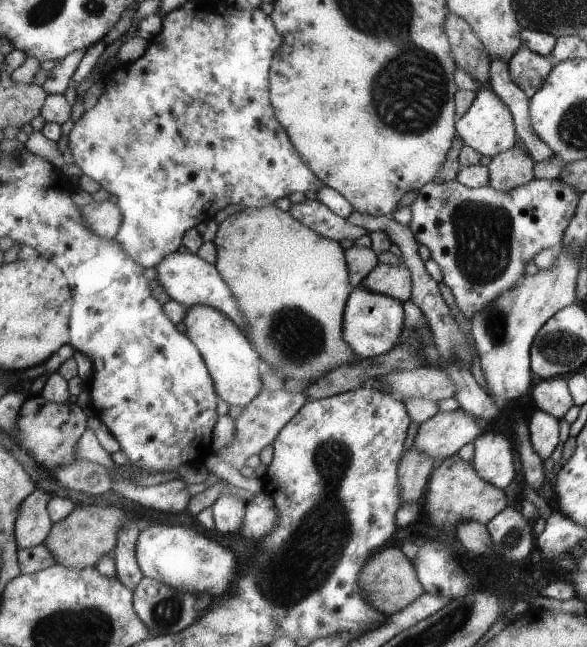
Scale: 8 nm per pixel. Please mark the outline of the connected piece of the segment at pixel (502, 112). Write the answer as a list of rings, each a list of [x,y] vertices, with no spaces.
[[[485,88],[476,94],[465,114],[461,118],[457,118],[455,135],[461,138],[463,145],[473,148],[480,156],[490,159],[495,157],[495,154],[509,150],[518,144],[514,116],[511,115],[510,108],[493,91]]]

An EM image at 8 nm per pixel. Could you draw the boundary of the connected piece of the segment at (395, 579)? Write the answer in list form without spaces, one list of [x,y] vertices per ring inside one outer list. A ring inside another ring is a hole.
[[[399,547],[383,548],[371,558],[362,570],[362,587],[367,599],[386,616],[405,610],[411,602],[415,602],[415,598],[421,597],[424,592],[413,562],[402,554]]]

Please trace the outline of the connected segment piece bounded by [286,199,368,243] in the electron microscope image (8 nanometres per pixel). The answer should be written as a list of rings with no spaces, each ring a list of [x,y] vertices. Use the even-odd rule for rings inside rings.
[[[305,199],[299,204],[291,204],[289,212],[303,226],[310,227],[316,234],[339,243],[341,240],[353,242],[367,235],[367,230],[350,224],[347,220],[335,216],[327,206],[316,200]]]

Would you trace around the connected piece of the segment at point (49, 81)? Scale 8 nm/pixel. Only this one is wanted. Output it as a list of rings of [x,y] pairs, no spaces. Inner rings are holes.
[[[75,50],[68,53],[66,57],[55,60],[55,66],[48,70],[46,79],[41,84],[41,88],[43,88],[47,95],[55,93],[64,94],[85,52],[86,50]]]

